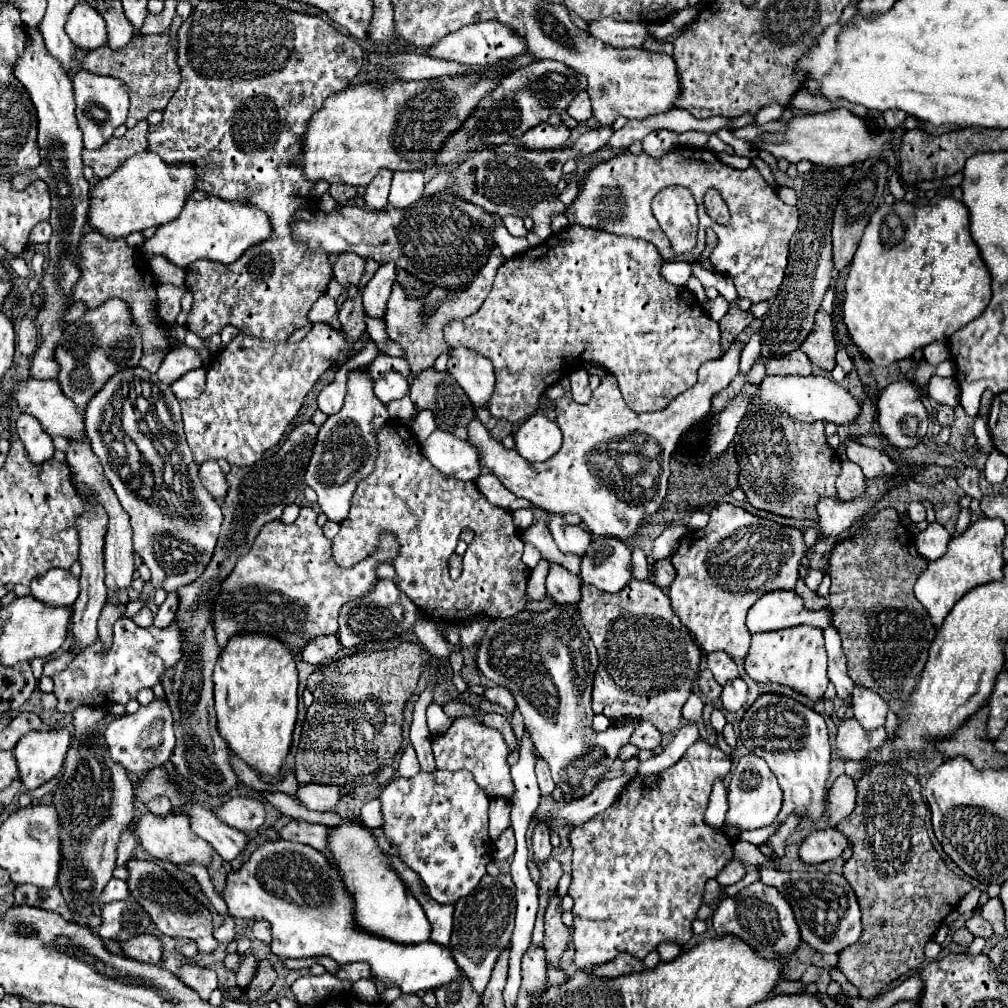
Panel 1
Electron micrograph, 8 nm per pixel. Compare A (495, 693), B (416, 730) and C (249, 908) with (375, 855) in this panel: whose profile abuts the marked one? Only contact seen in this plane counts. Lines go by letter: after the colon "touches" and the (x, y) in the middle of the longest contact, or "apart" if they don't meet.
A: apart
B: apart
C: touches (353, 907)

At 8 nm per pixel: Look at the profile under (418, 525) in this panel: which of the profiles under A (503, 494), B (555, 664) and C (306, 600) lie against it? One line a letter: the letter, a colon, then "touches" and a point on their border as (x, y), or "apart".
A: touches (489, 499)
B: touches (526, 610)
C: touches (370, 554)

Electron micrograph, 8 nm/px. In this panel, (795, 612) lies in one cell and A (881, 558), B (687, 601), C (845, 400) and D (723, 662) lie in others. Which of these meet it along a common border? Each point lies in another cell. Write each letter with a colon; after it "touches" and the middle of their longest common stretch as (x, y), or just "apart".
A: touches (813, 610)
B: touches (756, 600)
C: apart
D: apart

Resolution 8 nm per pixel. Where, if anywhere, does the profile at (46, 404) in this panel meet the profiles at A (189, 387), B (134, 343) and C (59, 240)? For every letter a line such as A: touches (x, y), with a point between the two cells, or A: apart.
A: apart
B: touches (67, 396)
C: touches (41, 378)

